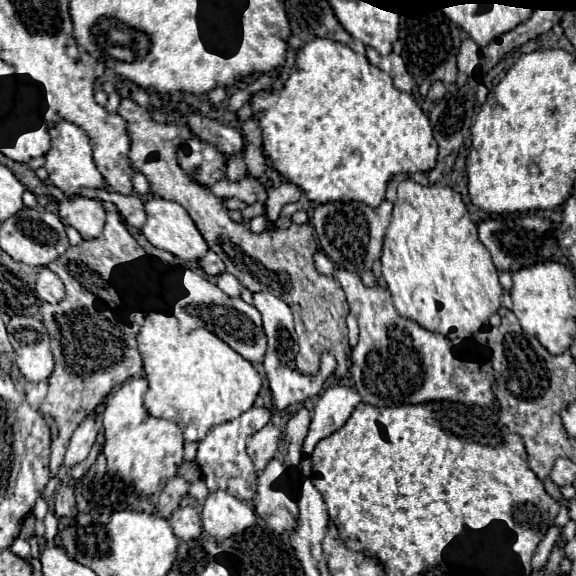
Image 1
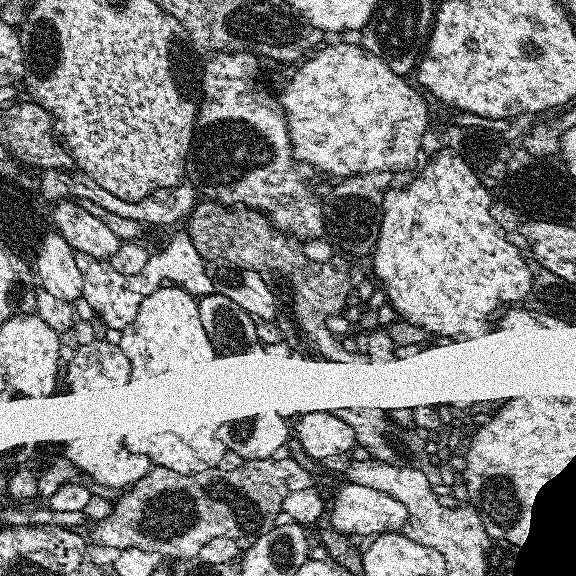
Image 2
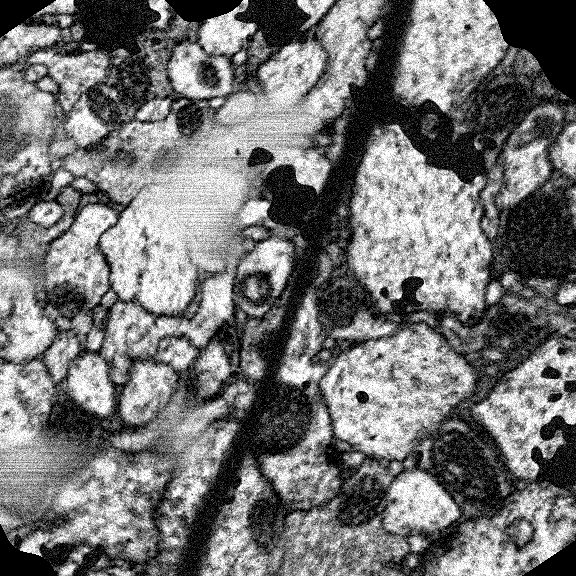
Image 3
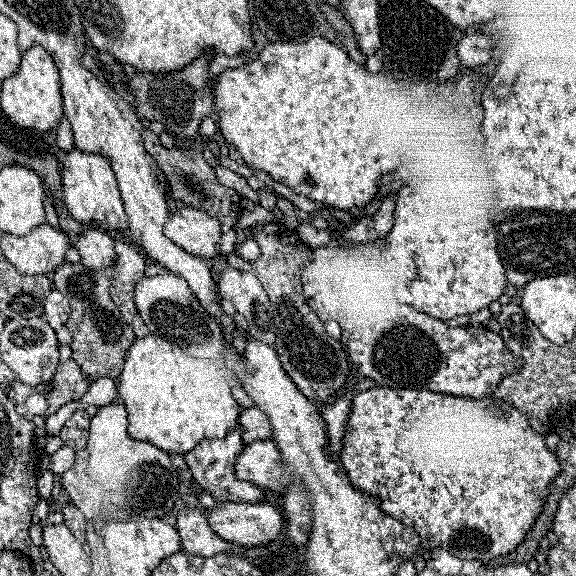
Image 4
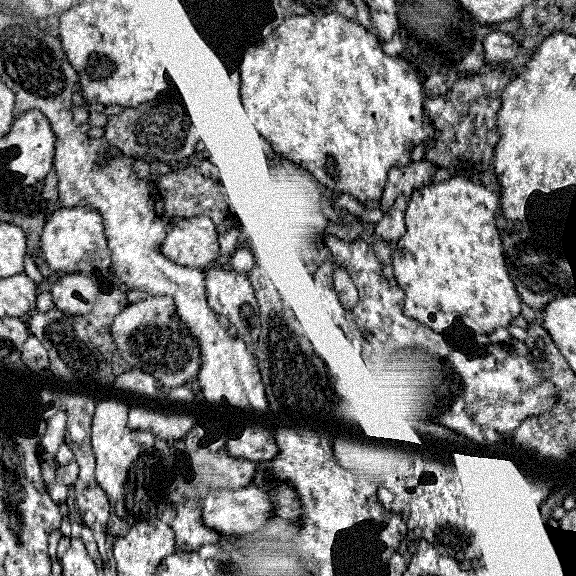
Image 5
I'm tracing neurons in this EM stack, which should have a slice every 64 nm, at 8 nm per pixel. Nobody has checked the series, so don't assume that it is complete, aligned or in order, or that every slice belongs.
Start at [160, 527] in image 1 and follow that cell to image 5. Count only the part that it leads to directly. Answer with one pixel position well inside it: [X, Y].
[137, 558]

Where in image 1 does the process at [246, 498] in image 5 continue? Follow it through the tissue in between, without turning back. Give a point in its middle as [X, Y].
[223, 516]

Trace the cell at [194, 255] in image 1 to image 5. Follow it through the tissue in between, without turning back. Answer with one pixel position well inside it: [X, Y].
[193, 241]

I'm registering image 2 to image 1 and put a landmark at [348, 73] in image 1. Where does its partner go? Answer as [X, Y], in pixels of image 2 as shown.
[497, 257]

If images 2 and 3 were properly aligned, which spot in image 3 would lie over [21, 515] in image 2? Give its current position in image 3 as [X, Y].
[3, 214]

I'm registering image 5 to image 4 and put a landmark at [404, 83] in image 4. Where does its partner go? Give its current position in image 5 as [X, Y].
[423, 68]

